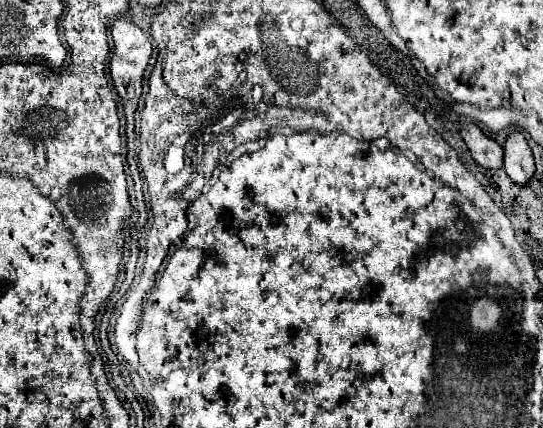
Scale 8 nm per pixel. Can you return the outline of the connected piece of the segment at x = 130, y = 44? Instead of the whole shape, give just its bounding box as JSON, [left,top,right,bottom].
[110,19,152,149]

